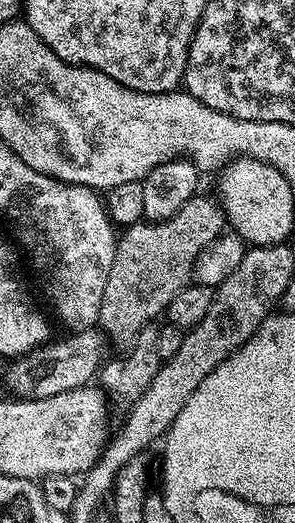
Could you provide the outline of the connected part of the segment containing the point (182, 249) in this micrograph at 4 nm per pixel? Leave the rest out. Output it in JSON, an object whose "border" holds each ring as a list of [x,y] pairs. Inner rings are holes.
{"border":[[[193,196],[182,204],[182,208],[174,216],[161,222],[141,220],[127,227],[116,239],[114,264],[110,264],[110,276],[106,276],[106,288],[102,291],[102,308],[100,309],[99,329],[103,330],[105,338],[113,347],[131,347],[132,341],[142,332],[142,328],[153,325],[156,317],[167,311],[170,300],[182,292],[192,282],[192,268],[198,252],[210,240],[225,233],[226,219],[223,209],[215,197],[200,198]]]}

